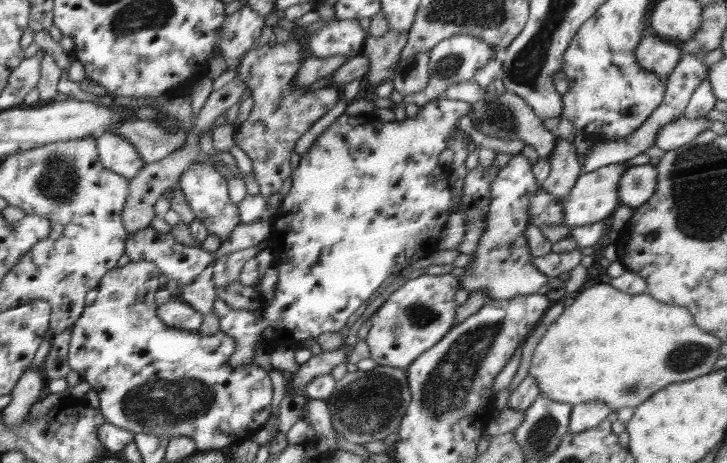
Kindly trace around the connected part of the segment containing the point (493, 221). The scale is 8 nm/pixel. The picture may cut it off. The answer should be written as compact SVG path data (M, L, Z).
M522 153L514 155L508 164L498 171L490 184L490 207L484 231L480 235L476 249L472 251L472 261L462 274L462 290L466 292L486 292L489 300L511 299L515 296L533 295L548 288L547 273L540 272L532 264L533 254L528 240L522 232L528 228L530 200L542 187L532 174L530 162Z

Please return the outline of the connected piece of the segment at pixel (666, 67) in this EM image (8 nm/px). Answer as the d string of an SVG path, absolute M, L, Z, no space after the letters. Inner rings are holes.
M653 33L647 34L646 38L641 40L636 56L638 65L643 70L659 75L661 79L672 74L683 59L681 50L668 42L661 41Z

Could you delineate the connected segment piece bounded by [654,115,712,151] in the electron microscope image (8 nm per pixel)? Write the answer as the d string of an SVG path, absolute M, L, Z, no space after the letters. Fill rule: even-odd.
M680 115L672 120L670 124L662 126L656 134L654 145L666 151L674 150L684 146L684 144L692 143L698 134L702 134L704 130L711 127L711 121L708 117L700 117L694 120Z

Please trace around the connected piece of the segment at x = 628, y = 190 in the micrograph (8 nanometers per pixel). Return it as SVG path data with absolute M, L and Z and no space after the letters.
M632 165L621 180L620 205L630 206L632 209L644 206L655 194L656 182L658 171L654 165Z

